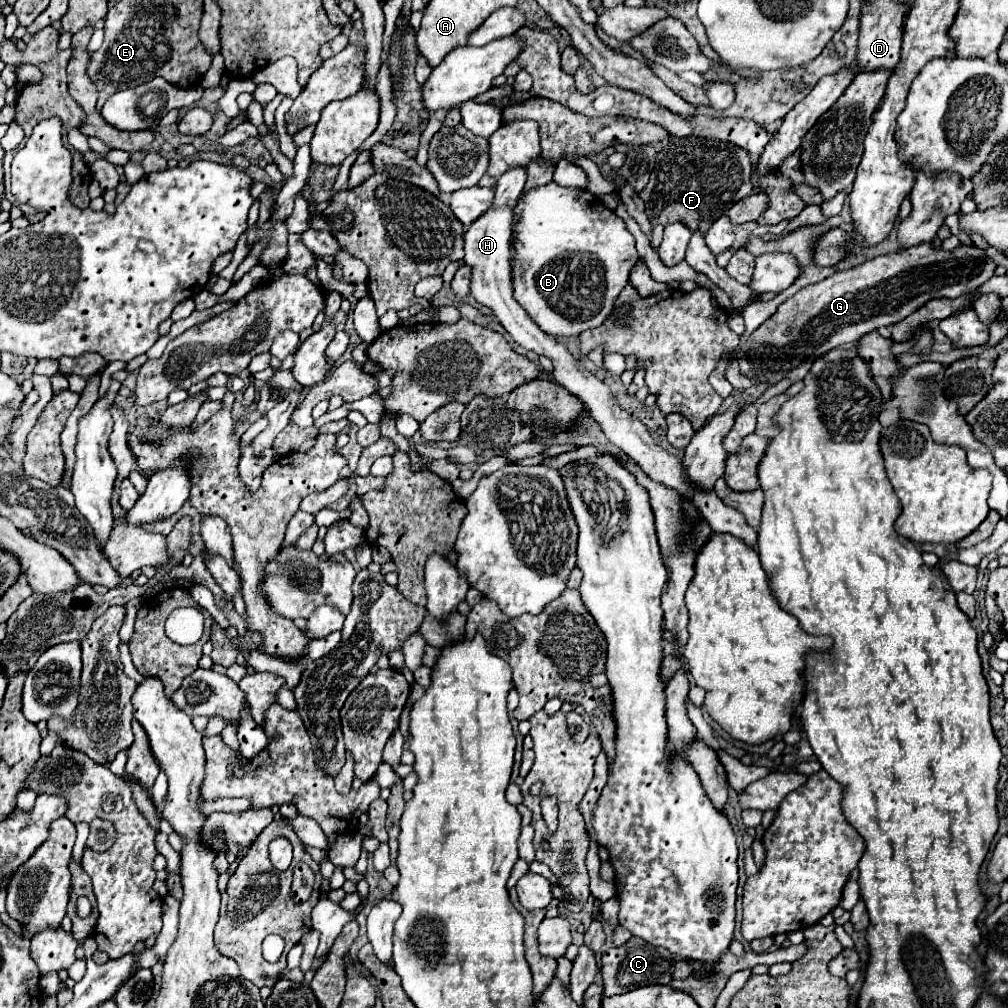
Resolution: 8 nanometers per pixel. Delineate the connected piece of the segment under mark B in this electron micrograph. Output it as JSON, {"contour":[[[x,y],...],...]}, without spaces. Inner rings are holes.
{"contour":[[[548,183],[540,189],[532,189],[526,197],[520,197],[520,203],[514,211],[514,299],[526,309],[534,323],[548,335],[570,337],[580,335],[580,331],[598,327],[612,313],[614,299],[620,295],[628,283],[628,275],[638,261],[636,243],[626,223],[596,195],[588,195],[586,189],[560,187],[558,183]]]}

